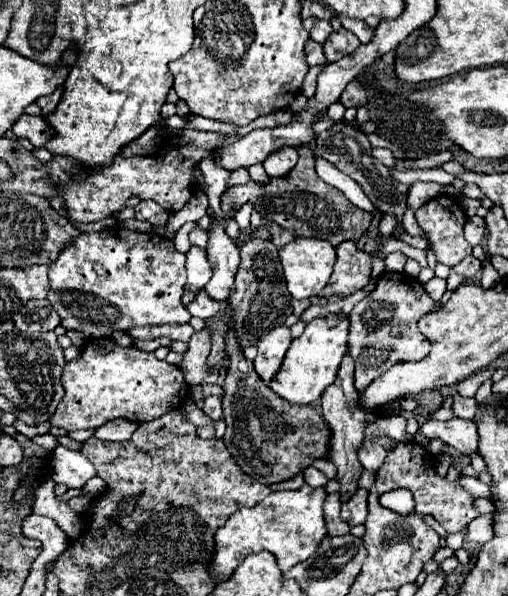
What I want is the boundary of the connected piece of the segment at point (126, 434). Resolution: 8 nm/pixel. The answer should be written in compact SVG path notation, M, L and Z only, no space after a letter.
M115 419L115 421L107 423L107 425L103 425L101 429L97 429L95 435L99 439L105 439L105 441L127 441L127 439L131 439L135 429L137 429L135 423L123 421L123 419Z

